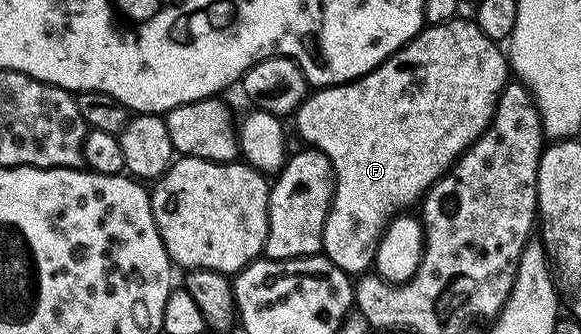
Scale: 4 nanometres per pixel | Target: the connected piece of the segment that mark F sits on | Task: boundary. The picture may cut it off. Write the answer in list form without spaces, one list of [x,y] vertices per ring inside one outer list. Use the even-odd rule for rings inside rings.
[[[457,16],[450,22],[434,26],[425,25],[424,29],[415,38],[411,38],[401,50],[391,54],[381,66],[375,66],[372,71],[362,75],[361,78],[355,78],[353,82],[343,82],[340,86],[326,86],[309,93],[294,115],[296,130],[308,141],[305,143],[311,149],[320,150],[327,156],[336,177],[332,206],[328,209],[324,225],[323,257],[328,258],[335,266],[342,268],[350,276],[360,276],[371,271],[376,261],[376,247],[380,245],[380,237],[383,236],[389,222],[401,212],[407,211],[404,210],[407,206],[414,205],[415,207],[427,191],[451,169],[456,163],[456,159],[469,146],[474,145],[479,140],[484,129],[492,123],[492,117],[498,104],[498,96],[504,91],[509,81],[510,67],[505,51],[497,43],[490,41],[476,26],[475,21],[468,19],[467,22],[463,16]]]

